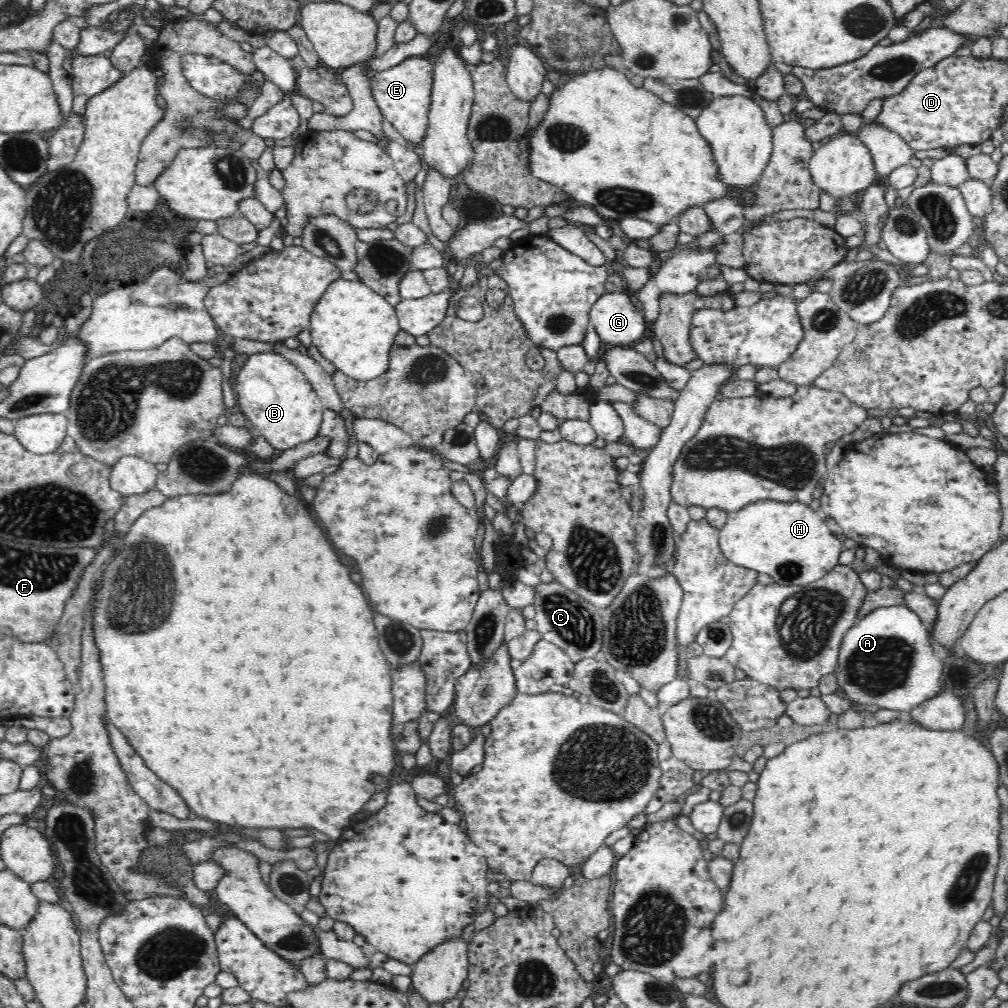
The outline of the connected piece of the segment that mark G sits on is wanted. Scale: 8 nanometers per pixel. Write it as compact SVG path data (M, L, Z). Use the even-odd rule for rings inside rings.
M624 291L603 292L589 306L588 317L604 344L624 346L644 339L644 314Z

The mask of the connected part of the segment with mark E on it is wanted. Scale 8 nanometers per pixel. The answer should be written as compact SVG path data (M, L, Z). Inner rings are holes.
M420 55L406 57L390 68L380 69L370 79L371 93L384 118L401 134L411 148L422 143L427 129L432 84L432 64Z

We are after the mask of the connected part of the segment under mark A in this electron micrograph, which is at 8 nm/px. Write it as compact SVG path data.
M904 602L899 605L880 605L852 625L840 643L837 665L835 675L840 694L848 700L863 704L864 707L876 705L898 712L912 710L937 696L941 689L940 678L944 669L944 662L935 656L927 638L926 625L920 615Z

